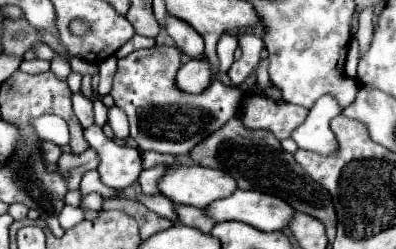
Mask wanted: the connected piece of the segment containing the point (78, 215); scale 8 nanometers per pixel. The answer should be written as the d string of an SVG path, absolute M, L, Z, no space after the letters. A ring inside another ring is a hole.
M63 206L61 214L59 214L59 224L63 230L69 230L73 228L75 224L79 224L83 220L83 212L81 208L75 208L75 206Z

